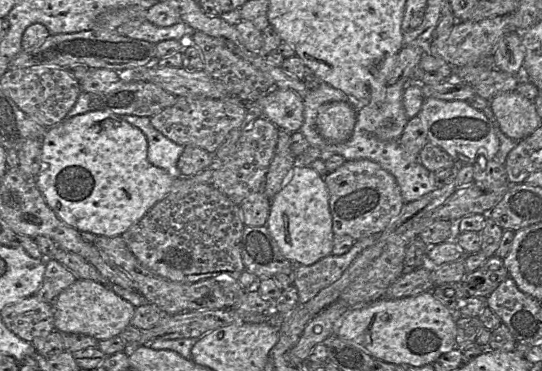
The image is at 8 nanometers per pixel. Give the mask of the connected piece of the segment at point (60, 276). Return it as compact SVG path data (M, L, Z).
M54 259L46 260L44 278L35 295L45 302L53 303L76 280L74 273L64 265Z

